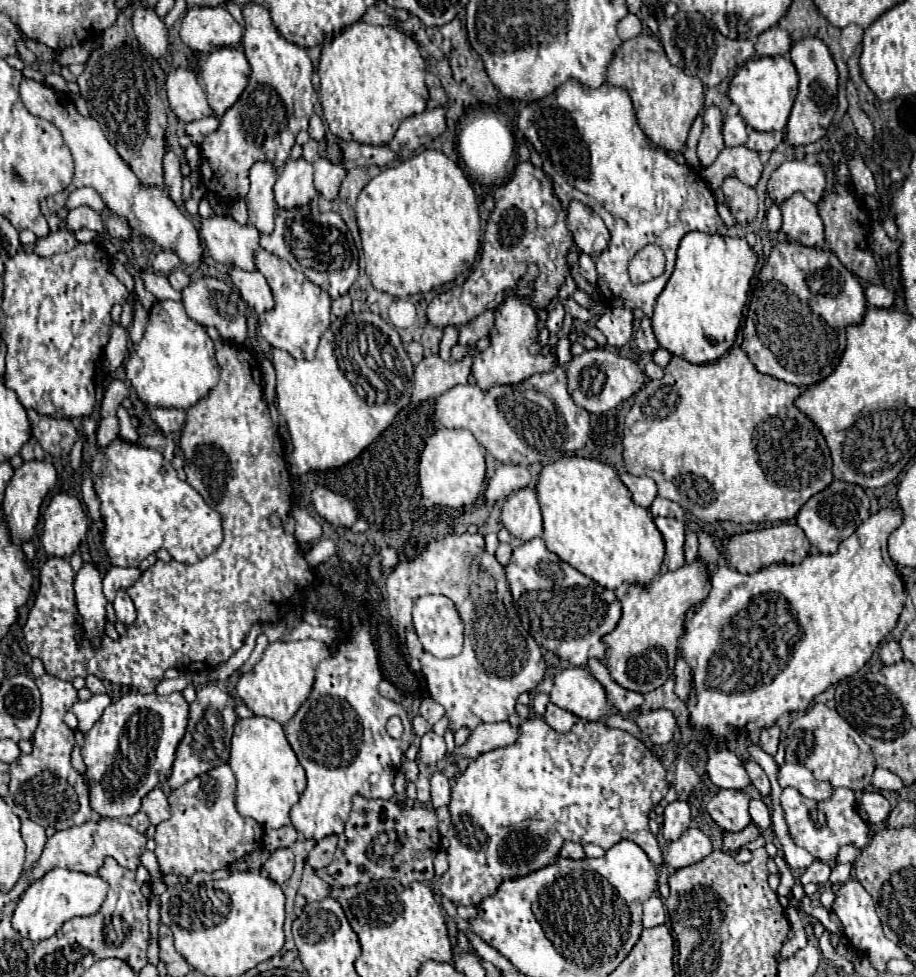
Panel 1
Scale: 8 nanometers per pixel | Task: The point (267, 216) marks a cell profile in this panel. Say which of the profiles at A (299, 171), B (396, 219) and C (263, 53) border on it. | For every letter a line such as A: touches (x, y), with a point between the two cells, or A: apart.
A: touches (273, 192)
B: apart
C: touches (250, 168)

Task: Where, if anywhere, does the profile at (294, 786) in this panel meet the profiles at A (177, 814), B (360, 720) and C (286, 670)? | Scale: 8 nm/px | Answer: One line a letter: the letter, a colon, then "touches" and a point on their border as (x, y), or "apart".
A: touches (235, 800)
B: touches (300, 765)
C: touches (269, 717)

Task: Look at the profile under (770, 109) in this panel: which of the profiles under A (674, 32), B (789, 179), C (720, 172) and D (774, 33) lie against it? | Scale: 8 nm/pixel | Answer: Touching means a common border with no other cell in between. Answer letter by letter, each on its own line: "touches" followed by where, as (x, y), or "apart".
A: touches (745, 61)
B: apart
C: apart
D: touches (771, 56)

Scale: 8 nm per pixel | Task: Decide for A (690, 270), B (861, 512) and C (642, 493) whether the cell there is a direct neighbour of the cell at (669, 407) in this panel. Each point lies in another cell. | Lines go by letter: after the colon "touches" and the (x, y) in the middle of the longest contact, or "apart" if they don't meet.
A: touches (703, 363)
B: touches (810, 497)
C: touches (647, 476)

